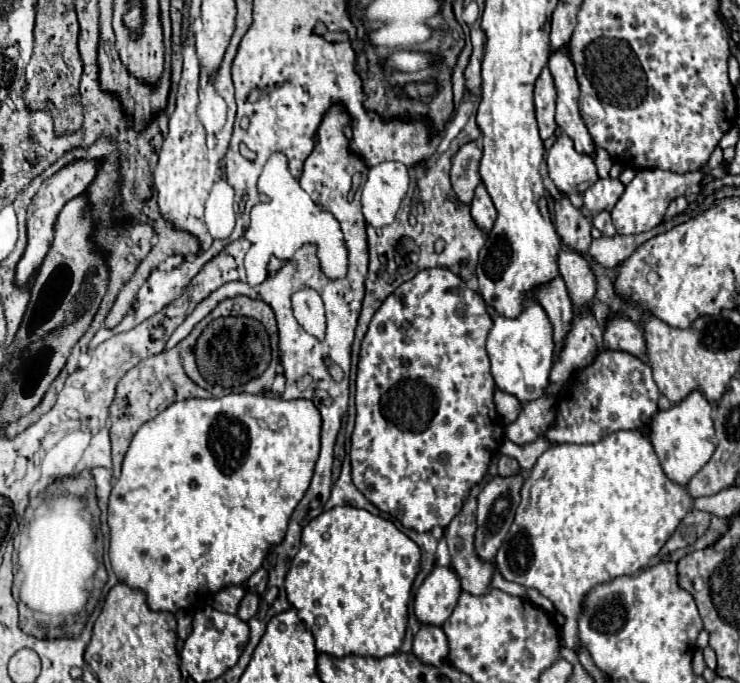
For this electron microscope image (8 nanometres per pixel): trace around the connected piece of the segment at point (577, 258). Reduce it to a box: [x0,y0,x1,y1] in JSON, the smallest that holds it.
[557,251,595,311]

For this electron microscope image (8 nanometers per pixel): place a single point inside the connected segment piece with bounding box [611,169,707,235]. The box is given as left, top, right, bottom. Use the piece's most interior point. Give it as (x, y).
(642, 206)

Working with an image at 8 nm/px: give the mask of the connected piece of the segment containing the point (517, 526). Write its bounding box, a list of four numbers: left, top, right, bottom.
[495,431,693,651]

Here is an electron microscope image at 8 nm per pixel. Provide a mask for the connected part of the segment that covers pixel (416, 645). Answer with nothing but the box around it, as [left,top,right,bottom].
[413,625,447,667]

